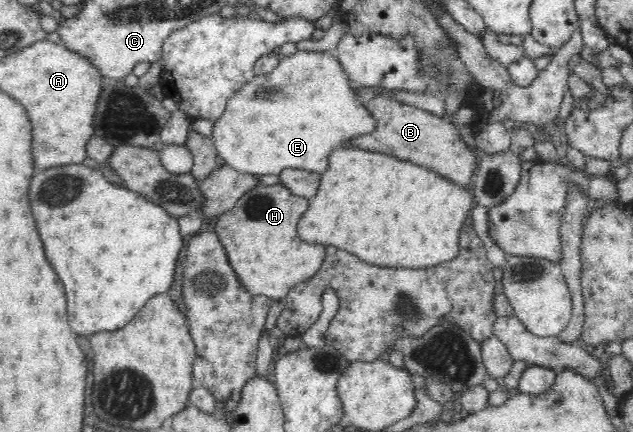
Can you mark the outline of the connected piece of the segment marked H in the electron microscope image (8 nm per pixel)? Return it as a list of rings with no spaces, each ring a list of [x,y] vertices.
[[[281,183],[270,186],[257,185],[239,197],[230,210],[218,216],[214,231],[221,247],[224,248],[225,255],[228,256],[229,264],[240,280],[241,287],[246,292],[269,297],[272,300],[282,300],[294,284],[306,281],[317,272],[320,261],[324,259],[324,247],[308,245],[296,237],[298,220],[308,204],[308,199],[290,193]]]

